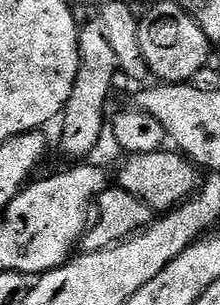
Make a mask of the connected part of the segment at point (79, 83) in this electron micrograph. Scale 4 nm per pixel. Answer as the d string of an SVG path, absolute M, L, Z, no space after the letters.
M94 20L81 27L78 32L78 71L76 84L72 88L72 96L68 96L68 104L60 115L62 122L62 150L70 160L86 160L98 146L102 133L108 130L108 114L106 118L106 101L110 98L110 89L114 86L114 77L120 71L116 52L112 52L112 44L108 44L108 36L104 32L101 21Z

